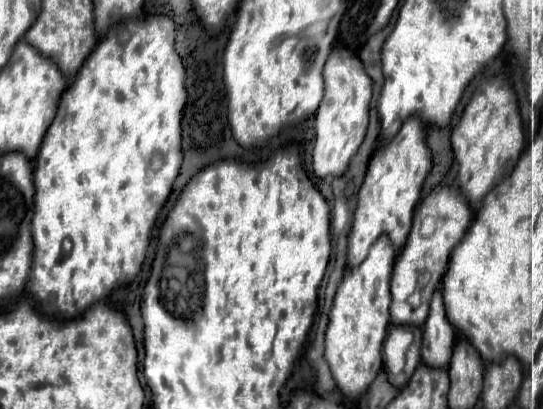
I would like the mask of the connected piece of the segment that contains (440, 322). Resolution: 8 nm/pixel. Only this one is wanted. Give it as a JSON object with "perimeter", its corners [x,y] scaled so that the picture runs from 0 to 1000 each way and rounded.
{"perimeter":[[[805,709],[794,733],[790,778],[779,802],[779,846],[775,870],[783,895],[827,895],[827,875],[834,870],[834,846],[842,836],[838,802],[827,792],[816,753],[812,714]]]}

